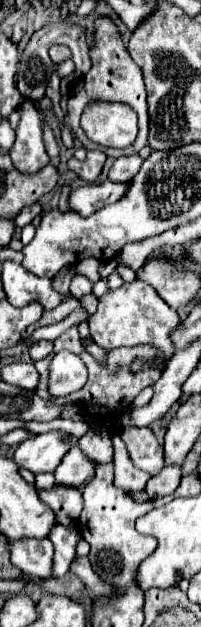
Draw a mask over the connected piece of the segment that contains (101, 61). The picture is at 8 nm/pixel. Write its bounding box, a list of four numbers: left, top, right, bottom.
[67,17,149,157]

